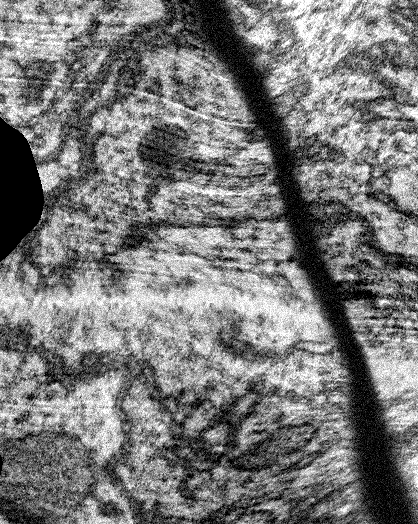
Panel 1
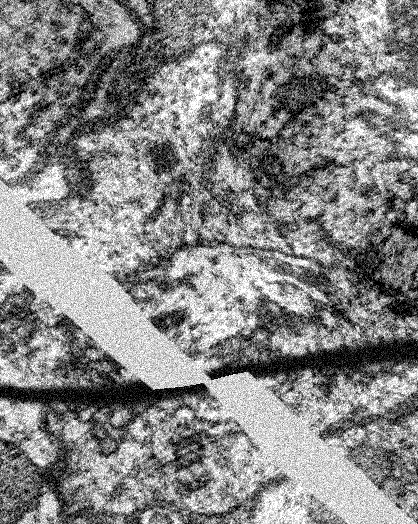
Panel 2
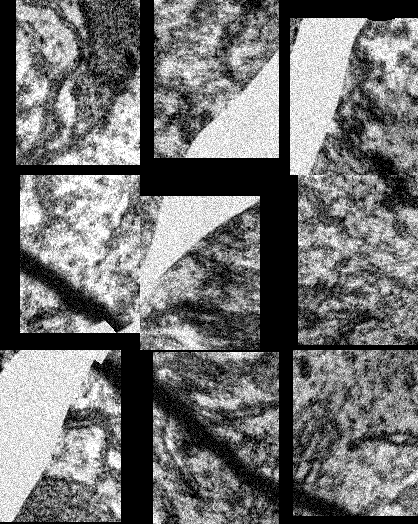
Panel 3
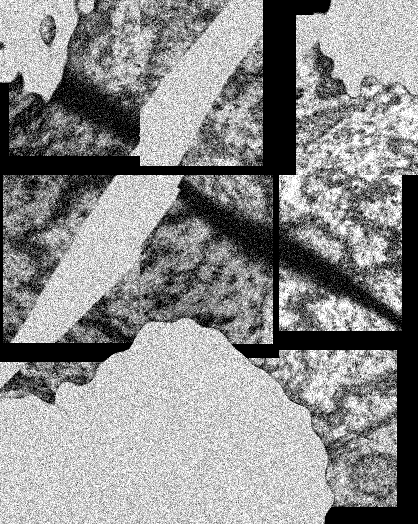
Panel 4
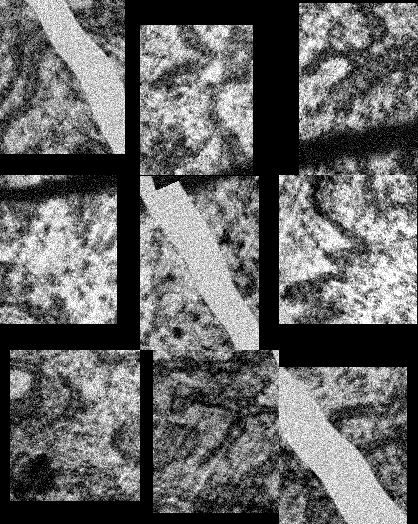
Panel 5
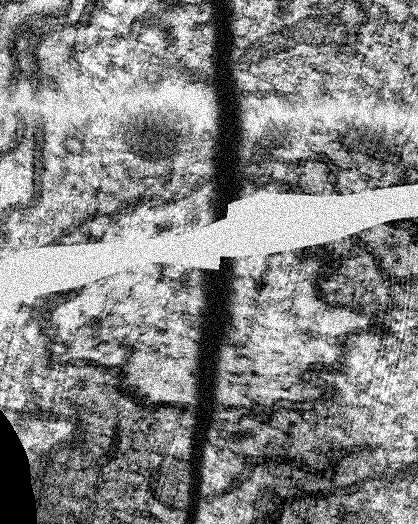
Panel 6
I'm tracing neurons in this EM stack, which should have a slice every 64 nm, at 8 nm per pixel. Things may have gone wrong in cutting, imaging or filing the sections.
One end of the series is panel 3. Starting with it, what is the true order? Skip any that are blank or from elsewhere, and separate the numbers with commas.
3, 2, 1, 4, 5, 6

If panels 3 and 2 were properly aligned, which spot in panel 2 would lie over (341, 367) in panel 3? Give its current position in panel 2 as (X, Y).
(310, 338)

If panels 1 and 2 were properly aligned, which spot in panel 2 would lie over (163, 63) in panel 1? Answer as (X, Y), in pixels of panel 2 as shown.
(135, 82)

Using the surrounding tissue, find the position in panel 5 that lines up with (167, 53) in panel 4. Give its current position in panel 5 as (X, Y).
(230, 86)

